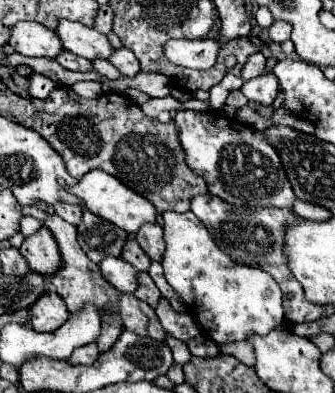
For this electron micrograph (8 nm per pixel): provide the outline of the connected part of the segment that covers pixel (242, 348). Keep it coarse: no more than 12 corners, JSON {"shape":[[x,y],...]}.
{"shape":[[247,342],[221,344],[223,354],[237,356],[243,364],[255,364],[253,348]]}

